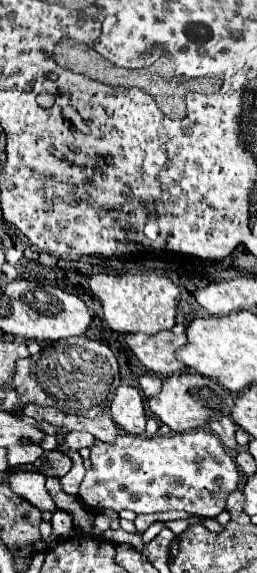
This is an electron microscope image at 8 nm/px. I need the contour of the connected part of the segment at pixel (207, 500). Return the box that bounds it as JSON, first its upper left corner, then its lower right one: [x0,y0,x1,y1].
[80,429,238,517]

